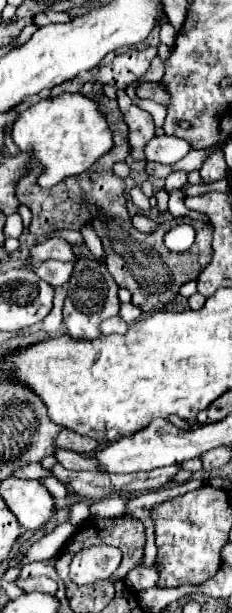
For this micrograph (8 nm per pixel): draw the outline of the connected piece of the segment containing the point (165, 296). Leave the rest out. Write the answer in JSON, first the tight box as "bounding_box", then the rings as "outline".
{"bounding_box":[17,78,213,312],"outline":[[[77,78],[77,80],[71,80],[71,82],[65,82],[57,88],[51,90],[51,96],[59,96],[63,92],[79,92],[79,94],[85,94],[93,100],[99,102],[99,110],[101,114],[105,114],[107,122],[111,124],[111,132],[113,132],[113,138],[115,138],[115,144],[113,148],[101,158],[97,160],[97,164],[93,164],[93,168],[89,168],[89,172],[83,172],[81,176],[73,176],[69,180],[63,180],[61,184],[45,190],[37,184],[37,172],[41,168],[31,168],[29,174],[25,174],[19,182],[17,182],[17,200],[21,204],[25,204],[33,218],[31,218],[31,224],[29,224],[29,232],[33,236],[45,236],[53,230],[61,230],[61,228],[71,228],[71,230],[79,230],[83,226],[83,222],[91,220],[101,242],[103,242],[103,250],[107,254],[107,268],[109,272],[113,274],[113,278],[117,280],[119,286],[127,288],[131,294],[133,294],[133,304],[139,306],[143,312],[159,312],[159,310],[165,310],[167,304],[171,304],[175,300],[175,296],[179,294],[179,288],[197,278],[201,274],[201,270],[205,270],[209,266],[209,260],[213,258],[213,248],[211,248],[211,226],[203,224],[203,222],[197,222],[197,220],[191,220],[191,218],[181,218],[177,220],[179,222],[185,222],[185,224],[191,224],[197,232],[195,236],[195,242],[189,250],[185,252],[171,252],[169,248],[165,248],[163,244],[163,234],[169,230],[167,226],[165,228],[159,228],[157,232],[153,234],[141,234],[133,228],[131,230],[131,218],[127,214],[127,208],[125,208],[125,182],[121,178],[117,178],[111,168],[115,162],[119,160],[125,160],[127,158],[127,128],[121,120],[121,112],[117,108],[117,102],[115,100],[109,100],[105,94],[103,94],[103,86],[101,84],[93,84],[93,82],[87,82],[83,78]]]}

